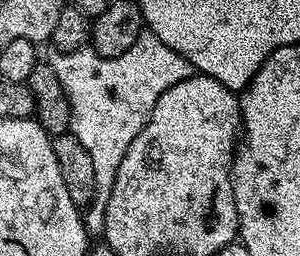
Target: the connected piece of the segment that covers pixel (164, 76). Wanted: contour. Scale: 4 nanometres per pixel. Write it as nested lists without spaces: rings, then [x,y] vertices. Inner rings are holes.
[[[147,31],[140,32],[136,36],[136,42],[117,57],[99,57],[95,49],[85,47],[71,53],[70,61],[72,81],[80,85],[78,136],[82,147],[90,151],[90,159],[94,159],[96,196],[83,214],[84,225],[89,234],[100,235],[104,232],[106,203],[110,199],[118,167],[122,167],[122,155],[126,155],[130,143],[134,141],[138,131],[142,131],[162,91],[193,76],[194,70],[185,57],[178,55],[178,51],[166,47],[166,43],[158,39],[158,35]]]

